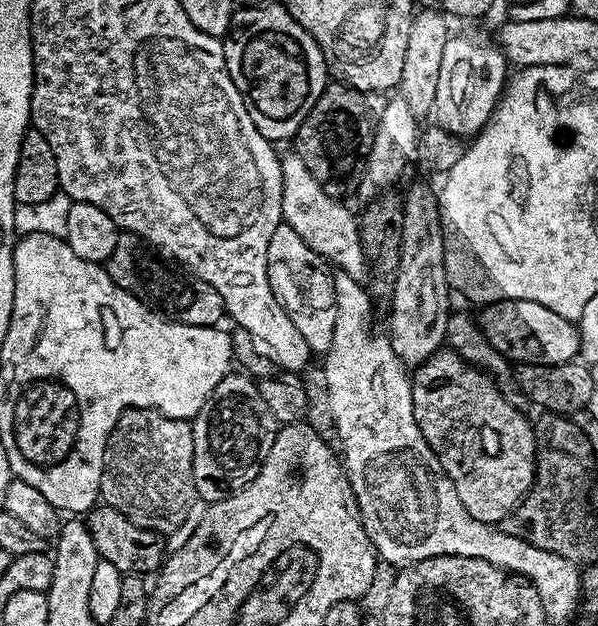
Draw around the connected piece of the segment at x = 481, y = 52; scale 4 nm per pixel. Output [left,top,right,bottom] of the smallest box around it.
[433,35,509,138]

